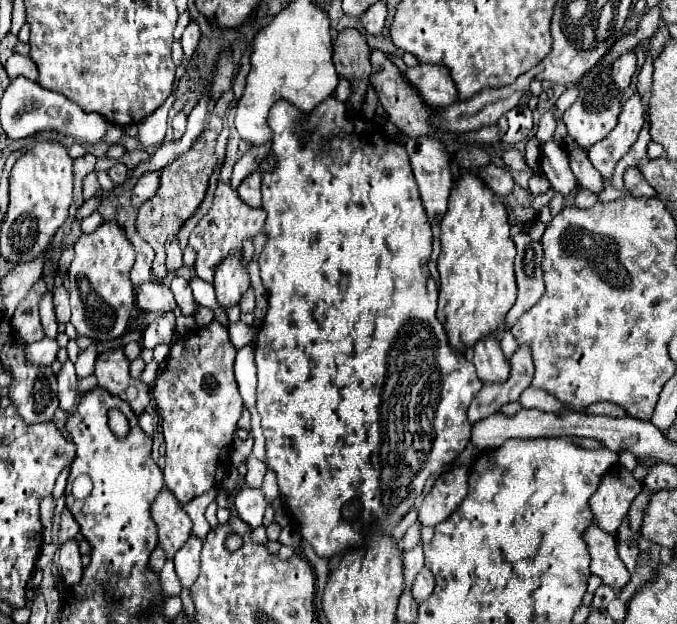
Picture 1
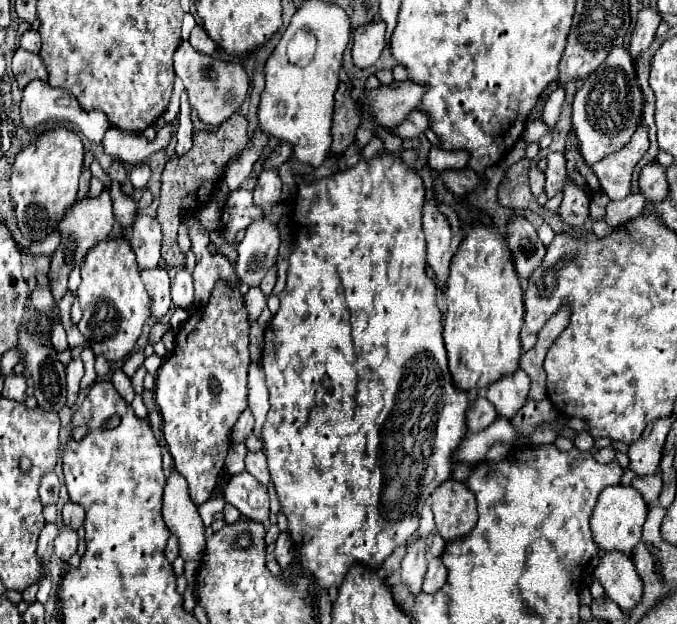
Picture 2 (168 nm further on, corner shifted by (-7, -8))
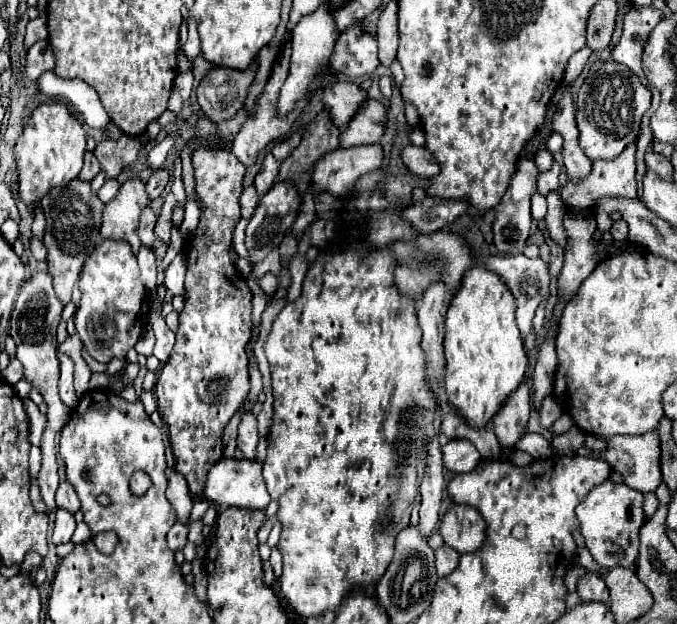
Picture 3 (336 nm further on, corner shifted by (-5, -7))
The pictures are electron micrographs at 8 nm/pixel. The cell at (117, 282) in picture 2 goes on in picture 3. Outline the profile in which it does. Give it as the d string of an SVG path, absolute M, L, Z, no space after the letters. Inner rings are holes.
M104 240L88 256L80 274L80 304L74 316L76 330L88 354L98 362L110 362L112 358L126 358L126 352L138 342L144 332L144 304L146 290L138 278L136 256L128 242Z

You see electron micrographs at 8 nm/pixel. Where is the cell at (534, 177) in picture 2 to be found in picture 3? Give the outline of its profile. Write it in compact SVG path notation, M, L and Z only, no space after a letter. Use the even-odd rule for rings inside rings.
M554 162L554 166L548 172L542 172L538 176L538 194L548 194L552 190L558 190L558 174L560 174L560 164Z

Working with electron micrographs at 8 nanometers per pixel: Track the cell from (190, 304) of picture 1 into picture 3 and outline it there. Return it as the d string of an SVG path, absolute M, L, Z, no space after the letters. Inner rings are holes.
M178 254L164 272L164 284L174 296L184 296L184 292L186 292L184 276L186 276L186 258L184 258L184 254Z

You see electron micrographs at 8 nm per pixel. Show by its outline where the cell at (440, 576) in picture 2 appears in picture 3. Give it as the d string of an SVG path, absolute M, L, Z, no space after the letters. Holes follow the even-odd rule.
M448 546L438 548L436 550L436 556L434 556L434 566L436 566L438 578L444 578L444 576L452 574L452 570L458 564L458 558L460 558L460 554L456 550L450 550Z

